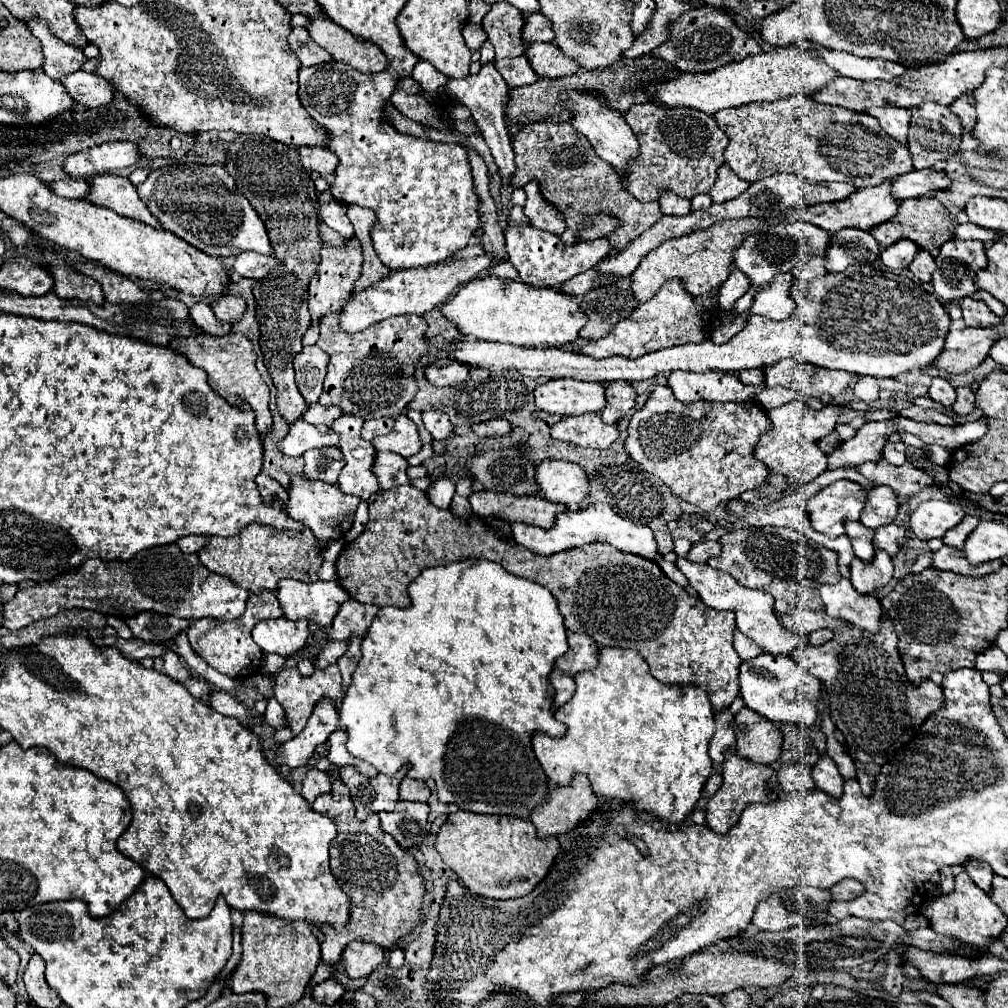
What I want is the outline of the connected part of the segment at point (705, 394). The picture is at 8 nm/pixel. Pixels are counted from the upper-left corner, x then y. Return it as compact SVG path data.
M673 371L669 375L669 387L681 403L695 401L751 401L761 393L763 385L741 385L737 377L721 371Z

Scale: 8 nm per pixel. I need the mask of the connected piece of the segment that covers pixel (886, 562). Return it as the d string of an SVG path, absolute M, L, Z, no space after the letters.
M877 549L875 557L867 563L859 561L857 557L851 561L851 583L859 593L875 593L885 583L889 583L891 575L891 557L887 553L881 553L881 549Z

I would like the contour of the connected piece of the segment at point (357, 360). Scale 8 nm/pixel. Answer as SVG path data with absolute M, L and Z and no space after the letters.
M339 313L325 315L321 319L321 335L317 345L329 353L329 367L327 377L323 385L323 393L319 397L321 405L337 405L349 415L357 415L363 419L379 419L379 417L393 417L397 419L401 413L405 413L409 401L413 401L417 393L417 379L415 379L415 367L421 361L423 355L429 353L429 341L425 337L427 333L427 321L423 317L413 315L401 315L401 317L389 317L385 321L379 321L377 325L371 325L369 329L361 333L345 333L339 329Z

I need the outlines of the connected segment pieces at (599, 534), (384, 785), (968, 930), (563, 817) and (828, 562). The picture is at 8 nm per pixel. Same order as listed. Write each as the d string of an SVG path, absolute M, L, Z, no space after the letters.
M593 503L593 505L585 507L585 509L559 513L557 521L549 529L541 529L541 527L533 527L533 525L523 525L523 523L511 525L511 527L513 527L515 541L519 545L523 545L525 549L533 551L533 553L553 555L553 553L561 553L565 549L583 547L583 545L593 543L593 541L605 541L605 543L613 545L615 549L621 549L623 553L633 553L633 555L641 555L641 557L645 557L649 561L655 561L667 573L669 579L673 579L681 587L687 585L687 577L677 569L677 565L665 561L663 555L659 553L653 531L649 527L645 527L645 525L637 525L637 523L631 523L631 521L623 519L619 513L615 513L613 509L609 509L609 505L605 505L605 503Z
M403 765L393 777L379 773L373 779L363 777L355 767L341 767L339 775L351 791L351 799L357 811L357 819L365 819L369 813L393 811L399 801L399 783L407 775L409 767Z
M965 871L955 877L955 889L949 895L927 899L921 907L921 913L929 919L933 931L949 937L959 937L963 943L971 943L977 947L983 947L989 937L999 937L999 933L1007 925L1005 913L1001 913L1001 909L993 905L991 897L983 889L979 889Z
M577 773L565 787L549 785L549 797L545 797L545 805L533 809L531 823L537 829L537 837L543 839L547 835L559 835L573 829L595 809L597 797L589 787L589 779Z
M787 527L735 529L723 535L719 543L723 547L721 555L711 557L707 565L729 573L745 587L771 593L777 613L787 613L791 609L823 609L819 587L841 579L835 551L813 545L805 539L805 535Z

